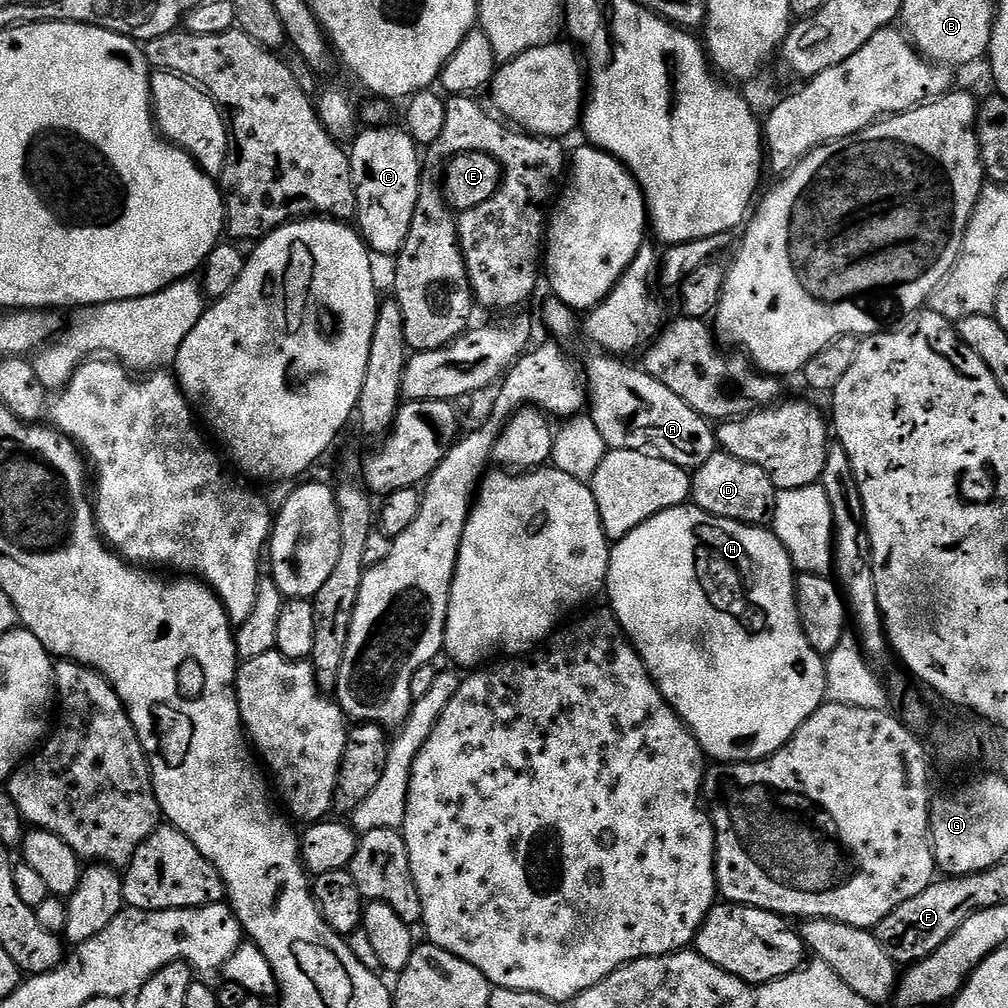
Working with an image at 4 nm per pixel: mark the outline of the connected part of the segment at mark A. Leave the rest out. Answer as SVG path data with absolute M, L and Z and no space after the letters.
M596 355L600 356L588 360L588 372L586 368L586 396L590 401L590 418L609 449L650 452L689 470L700 468L706 458L717 452L713 425L686 406L670 386L662 386L643 367L623 364L619 355Z

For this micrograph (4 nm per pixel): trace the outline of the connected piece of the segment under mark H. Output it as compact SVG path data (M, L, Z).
M691 502L654 514L646 522L642 522L642 526L630 530L630 534L626 534L611 545L606 585L608 600L612 603L610 611L616 617L624 635L634 646L634 650L642 658L662 698L692 731L709 761L742 764L750 760L765 760L767 756L775 754L783 744L788 743L793 734L818 711L821 704L825 703L828 694L826 686L828 669L825 657L819 656L814 646L810 646L796 609L797 575L786 546L782 546L782 542L771 527L743 524L730 518L718 518L714 514L706 514L706 510L697 508Z

